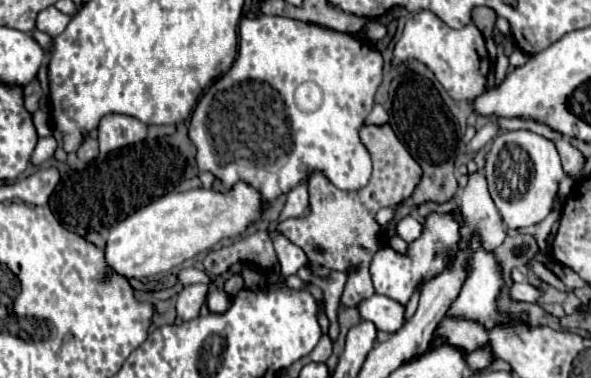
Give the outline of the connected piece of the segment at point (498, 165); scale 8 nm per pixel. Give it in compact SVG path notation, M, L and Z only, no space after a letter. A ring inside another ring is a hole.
M509 130L495 136L485 156L489 194L507 228L525 228L541 222L553 208L553 198L563 178L559 152L551 140L529 130Z

